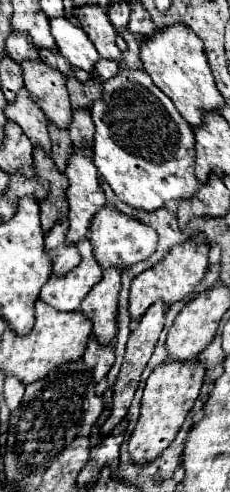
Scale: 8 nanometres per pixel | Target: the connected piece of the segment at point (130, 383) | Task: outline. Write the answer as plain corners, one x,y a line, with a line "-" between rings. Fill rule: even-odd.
151,305
151,309
147,309
147,313
141,317
139,321
139,327
131,331
129,335
129,341
127,341
127,349
125,349
125,361
121,365
121,371
117,375
117,381
113,385
113,409
111,409
111,415
107,417
107,421
103,423
103,429
101,429
101,435
109,435
111,429
115,425
121,423
121,419
125,417
131,401
133,401
133,395
135,395
135,389
139,385
139,379
141,379
141,373
149,361
149,357
153,355
153,349
155,349
155,343
159,339
159,333
163,329
163,323
165,323
165,309
163,305

